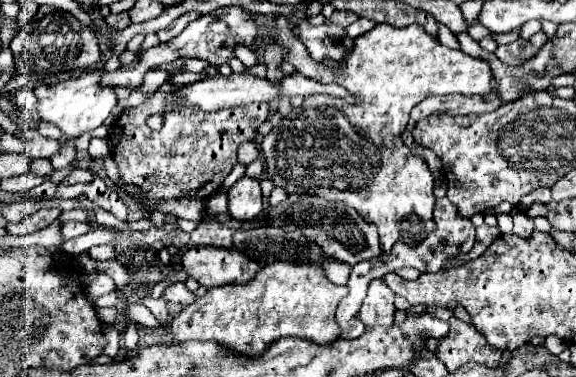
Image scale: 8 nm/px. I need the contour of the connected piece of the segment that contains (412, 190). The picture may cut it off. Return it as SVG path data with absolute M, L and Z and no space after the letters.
M377 25L369 31L369 35L355 39L355 51L347 55L347 63L343 63L337 77L351 77L343 79L341 85L353 95L359 95L363 103L349 105L343 103L343 99L335 99L331 95L307 97L301 105L303 115L297 115L293 121L285 119L285 131L279 131L277 163L269 165L267 175L277 185L283 185L287 193L313 193L355 207L369 223L377 227L383 251L389 251L397 241L415 245L435 231L435 181L427 163L421 157L413 157L409 147L405 147L401 141L409 113L419 101L431 95L487 95L493 89L495 75L485 59L469 57L463 55L463 51L441 45L439 39L429 35L419 25L409 25L403 29L393 25Z

